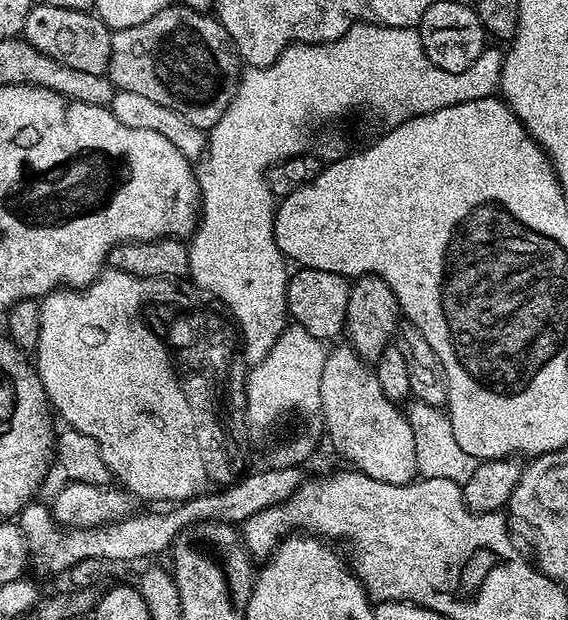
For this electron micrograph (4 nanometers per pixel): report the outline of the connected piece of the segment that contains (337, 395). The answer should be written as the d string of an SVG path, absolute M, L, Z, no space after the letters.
M335 343L327 351L324 374L320 378L321 412L322 420L326 423L326 436L330 439L331 446L350 463L347 465L353 466L368 478L376 478L376 482L388 482L389 484L414 483L418 476L415 439L407 413L386 397L373 367L367 361L361 360L354 347L351 347L349 343Z

